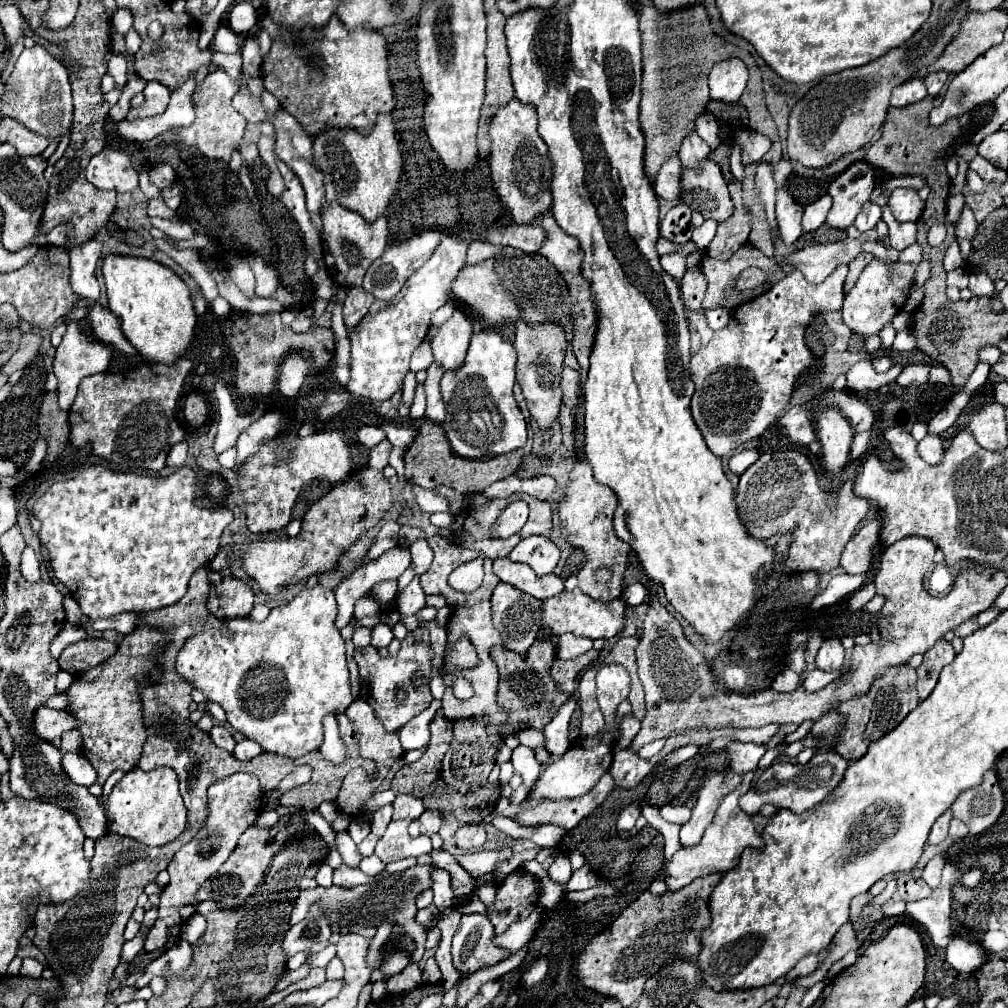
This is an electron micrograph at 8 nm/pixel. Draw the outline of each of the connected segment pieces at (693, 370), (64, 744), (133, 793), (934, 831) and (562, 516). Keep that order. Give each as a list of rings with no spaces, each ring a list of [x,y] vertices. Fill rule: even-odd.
[[[837,266],[829,278],[821,284],[809,284],[799,270],[787,274],[783,280],[773,284],[771,290],[753,298],[751,302],[741,304],[733,310],[729,326],[717,330],[707,346],[703,346],[689,360],[689,374],[695,382],[695,394],[691,400],[691,412],[697,428],[701,430],[707,448],[715,456],[725,456],[737,446],[759,438],[769,424],[775,422],[779,412],[789,404],[797,376],[815,362],[815,356],[809,352],[803,340],[803,332],[811,318],[819,312],[841,308],[843,304],[843,282],[847,276],[847,266]]]
[[[74,729],[65,732],[61,737],[61,752],[81,752],[81,736],[80,733]]]
[[[141,768],[129,770],[107,796],[105,812],[111,832],[133,838],[147,846],[163,846],[175,840],[187,826],[187,812],[179,794],[177,774],[171,768],[157,768],[151,772],[145,772]]]
[[[947,810],[931,828],[931,834],[929,834],[929,844],[939,844],[947,838],[947,828],[949,828],[949,822],[951,822],[951,810]]]
[[[587,460],[575,462],[571,474],[569,474],[569,484],[565,488],[565,494],[561,496],[557,504],[557,518],[559,518],[559,530],[563,538],[575,546],[581,548],[587,554],[587,562],[583,570],[579,570],[579,588],[591,596],[593,600],[599,602],[613,602],[623,594],[623,576],[627,570],[627,560],[629,560],[629,544],[619,540],[613,530],[613,512],[617,508],[617,496],[613,494],[611,488],[597,484],[593,476],[593,468]],[[599,566],[607,566],[613,570],[613,578],[609,584],[597,584],[593,580],[593,572]]]

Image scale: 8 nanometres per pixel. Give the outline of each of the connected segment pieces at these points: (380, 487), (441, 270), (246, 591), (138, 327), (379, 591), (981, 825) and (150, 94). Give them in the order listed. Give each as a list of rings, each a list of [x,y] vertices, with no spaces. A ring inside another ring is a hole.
[[[385,438],[381,440],[377,446],[371,448],[369,452],[369,462],[359,470],[353,472],[353,476],[349,476],[349,480],[341,480],[341,484],[335,484],[323,498],[319,498],[303,516],[303,528],[295,538],[287,538],[287,540],[269,540],[269,542],[255,542],[253,546],[241,550],[239,554],[243,554],[243,568],[247,570],[247,574],[259,584],[259,588],[265,594],[279,594],[285,586],[291,584],[299,584],[305,582],[309,576],[313,574],[323,574],[323,572],[331,572],[337,568],[343,552],[357,542],[369,528],[373,528],[381,518],[385,518],[385,514],[389,512],[391,504],[393,504],[393,494],[391,494],[391,486],[389,480],[383,476],[383,468],[389,464],[389,454],[391,454],[391,442]]]
[[[445,236],[433,256],[405,282],[393,302],[375,300],[369,314],[351,332],[351,376],[345,390],[353,396],[385,402],[403,388],[413,350],[425,340],[431,314],[451,298],[451,282],[465,264],[467,242],[461,236]]]
[[[209,568],[211,592],[207,608],[215,618],[247,618],[253,608],[253,588],[249,582],[225,578]]]
[[[109,254],[103,260],[103,278],[109,308],[123,320],[127,340],[147,362],[175,364],[191,346],[197,316],[185,282],[171,270],[147,258],[127,258]]]
[[[385,580],[385,582],[379,582],[373,586],[371,590],[371,596],[375,596],[379,600],[379,604],[387,604],[389,600],[393,600],[397,594],[397,580]]]
[[[987,770],[981,786],[969,788],[953,802],[953,816],[969,826],[973,836],[991,828],[1003,812],[1003,790],[995,770]]]
[[[147,82],[143,90],[145,102],[137,108],[131,108],[127,114],[127,120],[137,120],[137,118],[149,118],[149,116],[159,116],[165,112],[169,104],[171,90],[165,88],[161,82]]]

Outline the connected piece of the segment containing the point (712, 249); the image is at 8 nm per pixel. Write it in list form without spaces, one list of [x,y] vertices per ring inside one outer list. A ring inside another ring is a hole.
[[[733,180],[729,184],[729,192],[735,202],[735,214],[729,220],[719,224],[717,234],[709,244],[709,256],[717,258],[717,260],[727,260],[733,252],[737,252],[747,242],[747,236],[751,230],[751,212],[743,204],[741,184],[737,180]]]

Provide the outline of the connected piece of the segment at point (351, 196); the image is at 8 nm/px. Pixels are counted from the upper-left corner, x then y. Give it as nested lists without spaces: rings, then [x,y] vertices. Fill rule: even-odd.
[[[387,114],[377,116],[377,124],[371,134],[359,134],[357,130],[335,130],[313,138],[315,162],[325,174],[327,202],[339,202],[343,208],[349,208],[361,214],[367,222],[375,222],[385,214],[391,198],[399,190],[401,174],[403,174],[403,158],[399,150],[399,142],[395,138],[393,118]]]

